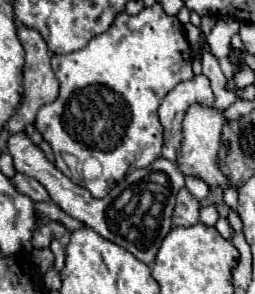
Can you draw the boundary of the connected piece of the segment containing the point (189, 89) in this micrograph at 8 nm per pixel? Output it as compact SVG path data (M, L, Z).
M195 75L191 81L179 83L161 103L159 119L165 129L163 157L177 161L177 149L181 147L181 121L191 105L215 103L211 83L205 75Z

